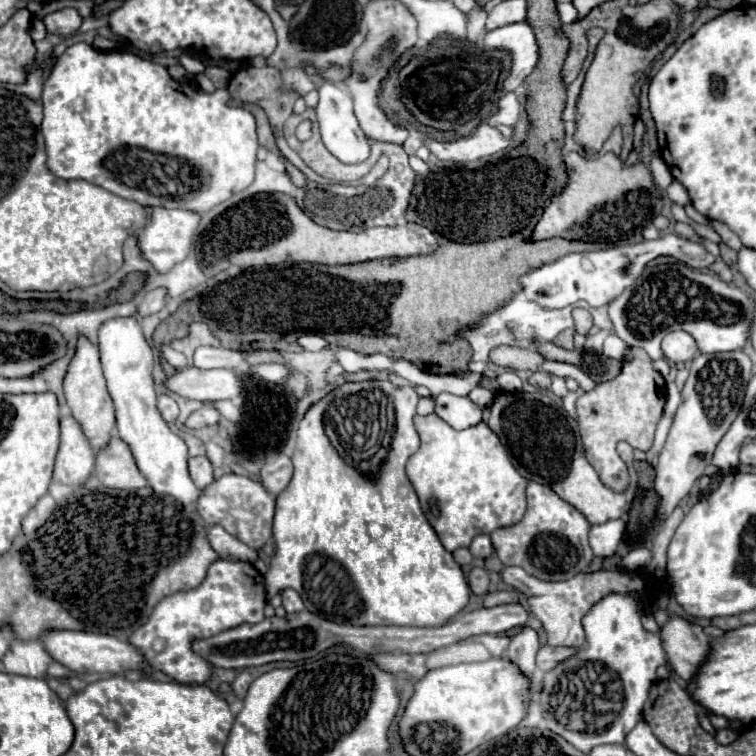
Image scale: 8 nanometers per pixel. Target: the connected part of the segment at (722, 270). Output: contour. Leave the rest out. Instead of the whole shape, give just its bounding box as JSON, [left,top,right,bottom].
[709,260,731,282]

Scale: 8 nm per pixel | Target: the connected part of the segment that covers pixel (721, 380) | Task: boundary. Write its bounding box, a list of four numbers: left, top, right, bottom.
[655,352,751,520]

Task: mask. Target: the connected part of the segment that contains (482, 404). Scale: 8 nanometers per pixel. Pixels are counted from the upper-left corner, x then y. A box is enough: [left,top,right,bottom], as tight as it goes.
[469,386,493,410]

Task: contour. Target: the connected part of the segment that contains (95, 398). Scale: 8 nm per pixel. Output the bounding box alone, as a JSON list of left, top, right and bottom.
[63,336,115,452]

